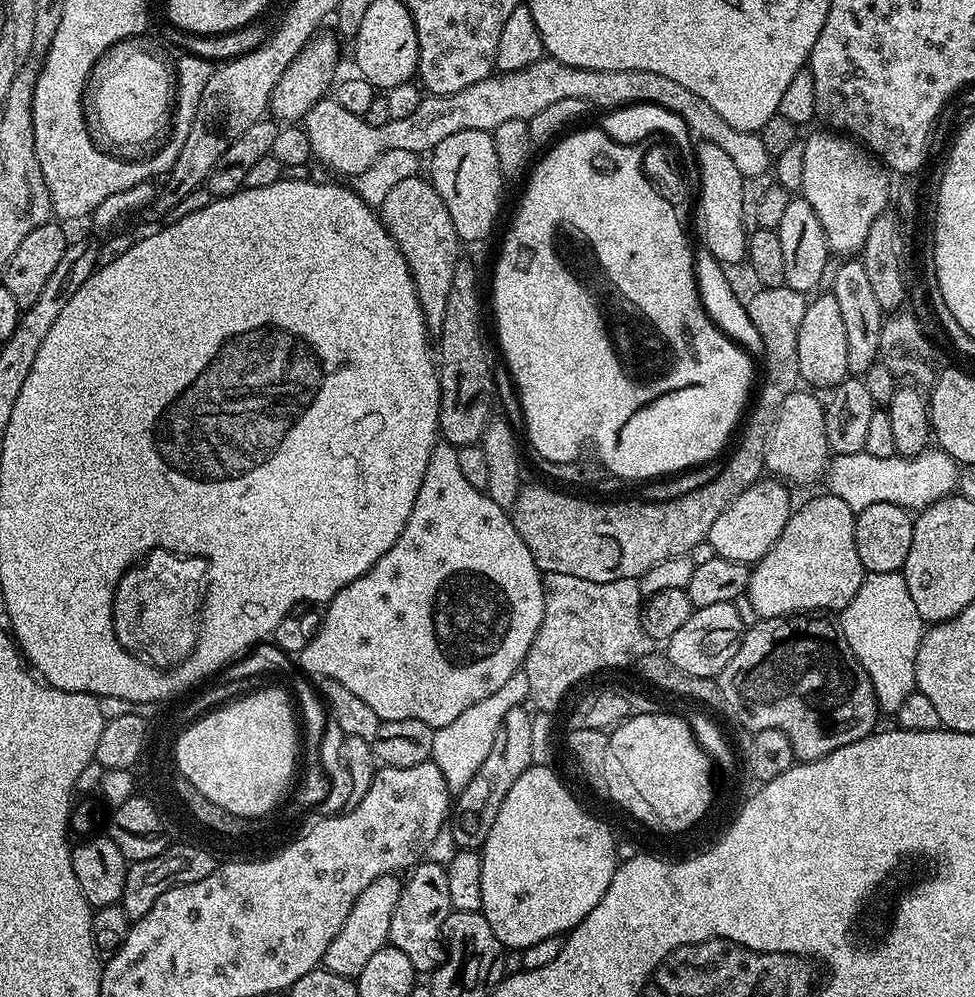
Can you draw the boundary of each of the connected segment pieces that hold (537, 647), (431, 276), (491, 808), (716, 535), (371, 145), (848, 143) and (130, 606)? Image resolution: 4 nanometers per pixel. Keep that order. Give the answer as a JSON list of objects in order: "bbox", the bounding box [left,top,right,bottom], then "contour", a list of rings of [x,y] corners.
[{"bbox":[522,572,654,714],"contour":[[[553,572],[543,573],[542,579],[544,617],[526,654],[522,671],[526,674],[531,707],[536,712],[552,714],[556,707],[561,707],[564,689],[576,680],[576,676],[580,676],[580,672],[588,672],[588,668],[596,668],[596,664],[616,664],[616,660],[624,660],[624,656],[632,656],[632,652],[646,655],[653,651],[654,641],[645,634],[640,621],[642,593],[639,579],[618,578],[614,582],[586,582],[586,578],[574,578],[574,574]]]},{"bbox":[378,174,462,333],"contour":[[[417,174],[406,178],[406,182],[398,182],[398,186],[386,194],[384,201],[378,205],[378,215],[412,271],[429,333],[439,333],[446,318],[450,282],[454,282],[454,270],[462,260],[462,241],[454,230],[454,222],[450,222],[450,210],[446,210],[446,202],[438,198],[438,190],[434,190],[431,179]]]},{"bbox":[450,707,533,849],"contour":[[[527,707],[511,708],[494,738],[494,746],[490,746],[490,754],[486,754],[486,762],[478,766],[478,774],[474,774],[474,778],[470,778],[470,782],[466,782],[466,786],[459,789],[455,795],[454,807],[450,812],[450,832],[452,828],[452,840],[456,843],[457,849],[483,849],[486,838],[490,838],[494,818],[498,818],[498,810],[502,810],[502,802],[506,802],[506,794],[510,794],[510,786],[514,786],[514,782],[522,778],[527,768],[533,767],[532,718],[533,713]]]},{"bbox":[707,478,794,565],"contour":[[[761,478],[751,484],[746,491],[738,494],[734,502],[710,526],[707,542],[715,555],[733,560],[739,564],[755,565],[774,546],[774,542],[782,534],[786,522],[794,511],[789,485],[775,478]]]},{"bbox":[302,58,664,178],"contour":[[[551,58],[539,60],[531,64],[529,68],[523,68],[517,72],[502,72],[487,76],[482,82],[476,82],[474,86],[466,86],[466,90],[460,90],[458,94],[446,96],[425,95],[424,101],[410,114],[410,118],[398,118],[388,120],[386,126],[370,126],[363,116],[350,114],[334,98],[325,98],[308,111],[302,121],[302,127],[306,138],[310,138],[310,150],[313,157],[321,160],[328,168],[336,172],[342,172],[349,178],[355,178],[370,170],[386,150],[410,150],[417,154],[431,153],[438,142],[450,138],[450,134],[458,134],[458,130],[482,130],[483,132],[494,131],[502,122],[511,122],[513,118],[527,120],[540,108],[550,106],[550,102],[562,102],[562,98],[578,98],[585,105],[592,104],[599,110],[611,110],[614,108],[626,108],[629,104],[656,104],[664,108],[664,75],[653,74],[650,70],[586,70],[566,66],[562,62]]]},{"bbox":[800,130,890,258],"contour":[[[832,130],[823,131],[803,141],[806,170],[802,173],[800,192],[803,200],[814,206],[814,214],[818,214],[818,222],[822,222],[829,249],[833,253],[841,252],[841,257],[848,258],[863,249],[866,234],[870,234],[870,226],[874,226],[874,218],[889,207],[890,172],[857,141]]]},{"bbox":[112,548,207,670],"contour":[[[156,548],[143,560],[133,564],[118,582],[116,593],[112,596],[112,625],[122,647],[132,655],[165,670],[185,660],[196,644],[198,609],[202,604],[202,589],[207,574],[207,560],[200,556],[179,556],[176,552],[167,552],[165,548]]]}]

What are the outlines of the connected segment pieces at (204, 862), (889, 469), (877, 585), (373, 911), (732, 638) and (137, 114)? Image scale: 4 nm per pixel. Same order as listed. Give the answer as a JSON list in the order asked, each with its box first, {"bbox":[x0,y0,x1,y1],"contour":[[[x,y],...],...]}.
[{"bbox":[119,842,218,921],"contour":[[[172,842],[154,858],[146,858],[129,863],[126,874],[126,886],[122,886],[122,898],[119,905],[128,915],[129,921],[142,918],[146,910],[163,892],[190,882],[202,882],[218,866],[218,860],[211,856],[207,847],[196,842]]]},{"bbox":[826,448,959,513],"contour":[[[934,448],[916,456],[876,458],[863,451],[858,454],[835,455],[826,473],[827,488],[831,495],[841,498],[858,513],[875,502],[890,502],[900,508],[923,510],[957,489],[959,467],[952,457]]]},{"bbox":[838,571,926,714],"contour":[[[903,571],[867,573],[862,586],[858,586],[858,594],[854,594],[839,613],[838,627],[874,686],[877,709],[881,713],[895,714],[898,706],[902,706],[902,702],[916,691],[914,666],[920,639],[926,631],[924,620],[910,599],[910,590],[906,590]]]},{"bbox":[322,874,401,978],"contour":[[[393,874],[370,882],[370,886],[366,886],[366,890],[358,894],[346,922],[342,922],[342,930],[338,930],[334,942],[330,942],[326,950],[322,961],[326,970],[349,978],[362,974],[371,956],[378,954],[378,950],[382,950],[388,944],[390,918],[394,918],[394,906],[398,906],[401,887],[401,877]]]},{"bbox":[666,602,746,678],"contour":[[[718,602],[718,606],[702,606],[693,610],[679,630],[674,630],[672,637],[666,641],[666,655],[678,670],[686,674],[716,678],[726,662],[738,654],[745,631],[746,626],[742,618],[738,618],[735,603]]]},{"bbox":[84,38,178,162],"contour":[[[148,38],[119,40],[101,54],[100,60],[94,62],[92,67],[93,73],[95,73],[95,84],[96,80],[97,84],[96,89],[94,89],[95,84],[91,89],[90,96],[91,99],[93,96],[96,101],[93,104],[85,103],[84,106],[84,119],[88,121],[88,132],[96,141],[96,145],[106,154],[129,162],[147,161],[168,141],[168,134],[174,119],[174,101],[178,87],[173,65],[171,68],[167,58],[159,56],[158,45],[151,44],[150,41],[144,39]]]}]

